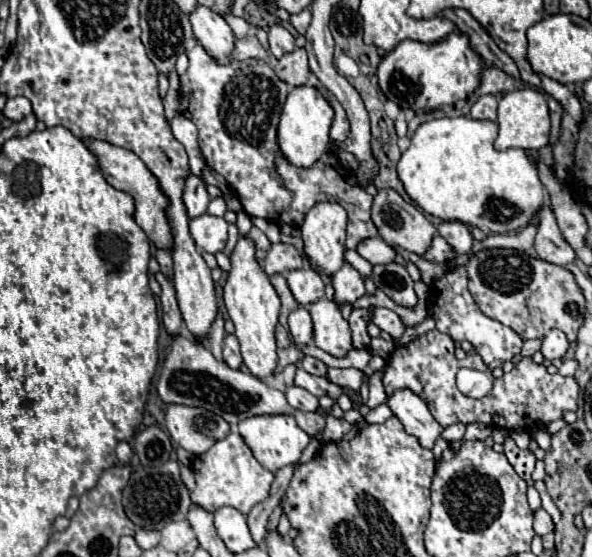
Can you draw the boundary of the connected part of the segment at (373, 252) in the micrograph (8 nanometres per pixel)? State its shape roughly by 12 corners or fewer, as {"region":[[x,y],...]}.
{"region":[[382,238],[358,244],[358,254],[370,264],[390,264],[396,250]]}

